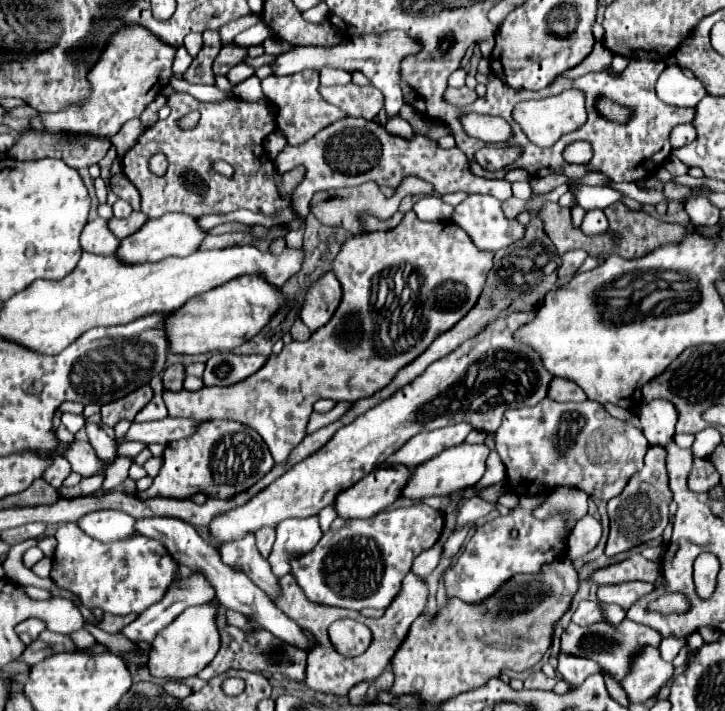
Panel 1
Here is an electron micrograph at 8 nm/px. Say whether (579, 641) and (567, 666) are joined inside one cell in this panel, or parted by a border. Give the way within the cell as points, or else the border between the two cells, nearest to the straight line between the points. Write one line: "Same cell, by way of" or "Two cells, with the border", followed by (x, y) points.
Two cells, with the border (561, 653), (568, 653), (576, 656), (581, 656), (582, 658), (592, 659), (600, 665), (601, 673)

